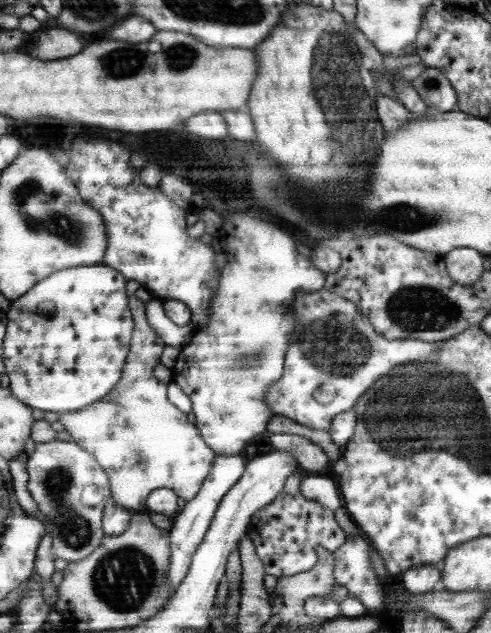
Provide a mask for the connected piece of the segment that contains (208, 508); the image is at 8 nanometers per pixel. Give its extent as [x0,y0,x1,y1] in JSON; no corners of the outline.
[170,454,248,594]

